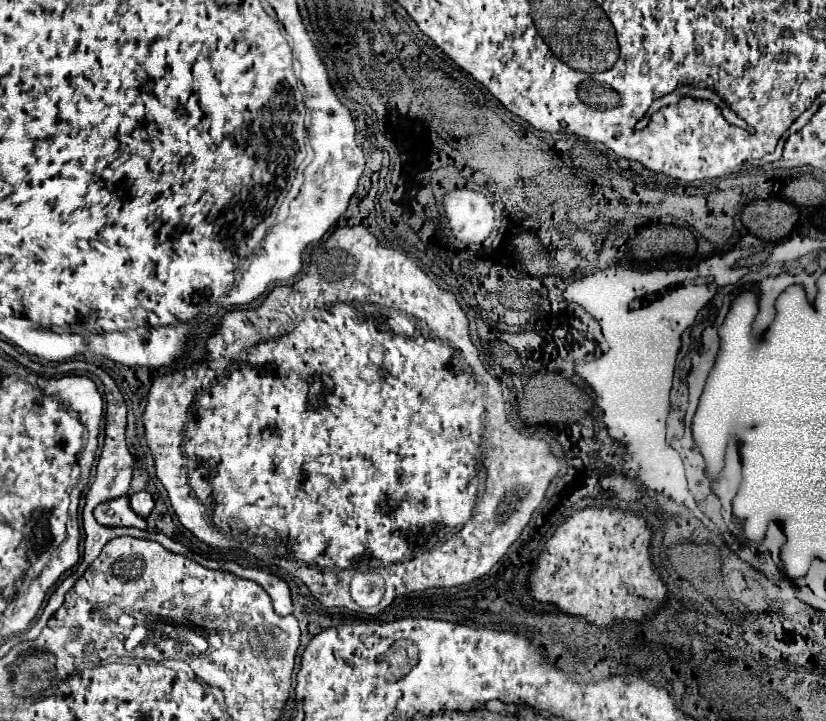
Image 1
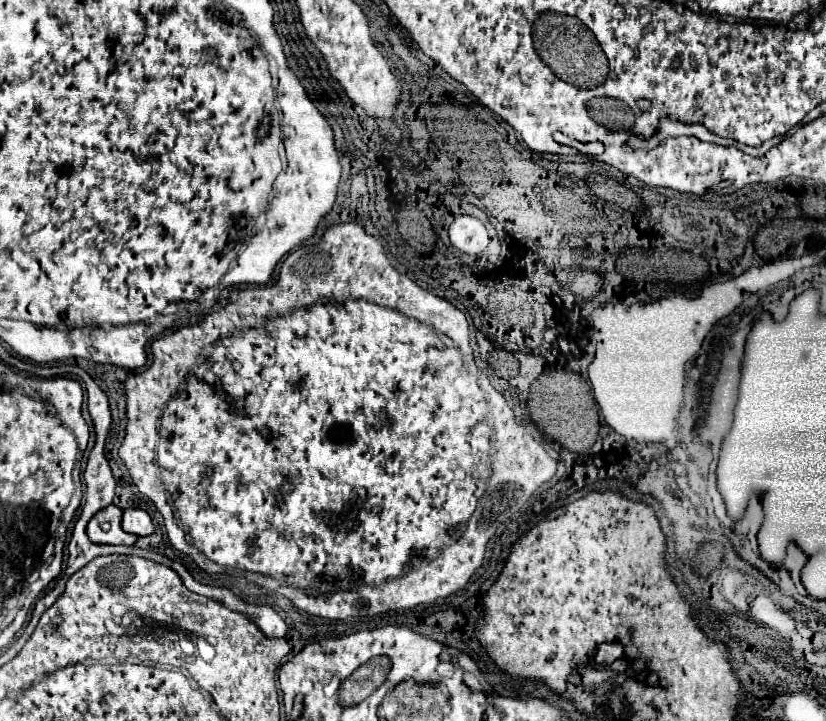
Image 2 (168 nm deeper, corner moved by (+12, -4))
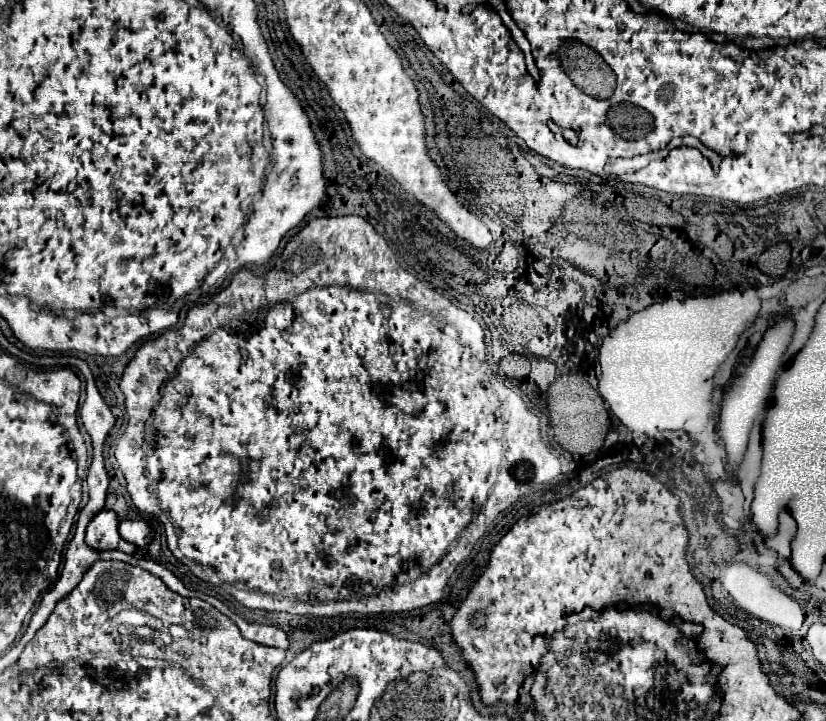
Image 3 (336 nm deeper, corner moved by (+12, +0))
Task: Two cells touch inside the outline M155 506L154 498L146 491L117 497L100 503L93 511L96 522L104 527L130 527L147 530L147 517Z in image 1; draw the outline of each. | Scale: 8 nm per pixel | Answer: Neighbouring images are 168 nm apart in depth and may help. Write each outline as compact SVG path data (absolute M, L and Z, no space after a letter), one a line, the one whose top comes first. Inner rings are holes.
M139 491L129 496L130 507L140 517L147 518L154 509L154 498L146 491Z
M129 496L100 503L93 511L96 522L104 527L130 527L147 530L147 518L140 517L130 507Z

